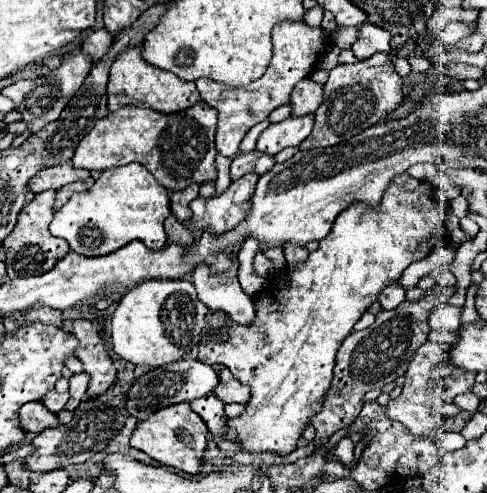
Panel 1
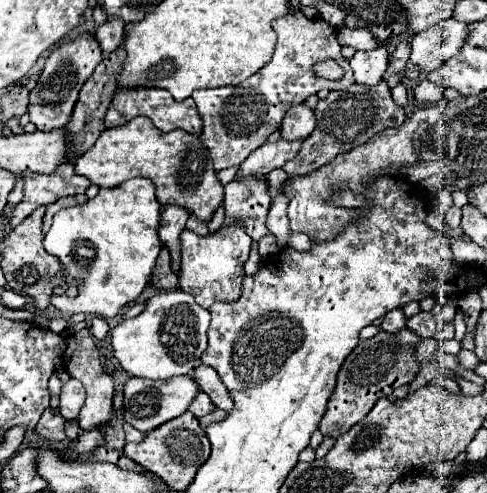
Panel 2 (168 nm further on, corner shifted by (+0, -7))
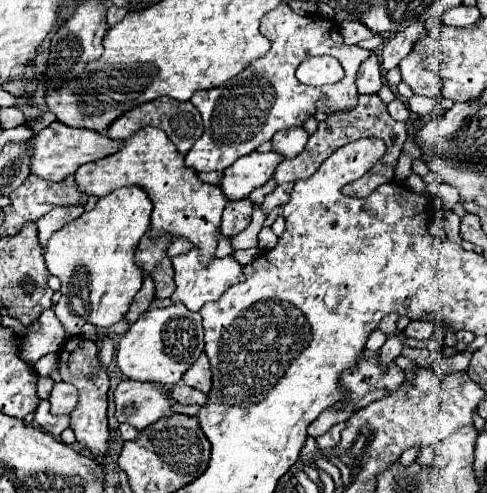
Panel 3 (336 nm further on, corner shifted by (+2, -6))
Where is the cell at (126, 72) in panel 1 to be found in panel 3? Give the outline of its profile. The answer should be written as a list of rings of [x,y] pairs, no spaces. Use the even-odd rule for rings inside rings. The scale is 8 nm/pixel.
[[[161,97],[161,99],[153,99],[151,103],[143,103],[139,107],[133,107],[127,115],[121,115],[119,119],[115,119],[115,123],[111,123],[111,127],[107,129],[107,137],[121,141],[125,137],[129,137],[131,133],[135,133],[137,129],[141,129],[143,125],[153,125],[159,127],[167,133],[167,137],[177,145],[179,153],[187,153],[193,143],[199,139],[199,135],[203,133],[203,123],[201,123],[201,115],[195,109],[195,105],[191,101],[175,101],[171,97]]]

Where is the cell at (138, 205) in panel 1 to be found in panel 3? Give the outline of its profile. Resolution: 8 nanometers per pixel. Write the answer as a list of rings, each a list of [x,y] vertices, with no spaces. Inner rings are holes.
[[[121,187],[101,197],[95,209],[51,235],[45,247],[45,265],[51,275],[61,279],[63,295],[55,305],[55,315],[67,335],[79,335],[85,323],[111,327],[125,317],[143,283],[143,269],[135,263],[135,251],[139,239],[149,231],[151,211],[153,203],[145,189]]]

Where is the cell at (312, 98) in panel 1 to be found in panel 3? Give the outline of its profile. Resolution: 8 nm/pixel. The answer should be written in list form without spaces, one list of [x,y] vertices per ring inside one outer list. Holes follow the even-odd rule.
[[[293,127],[287,131],[275,133],[271,143],[273,143],[273,151],[279,151],[283,157],[291,159],[305,149],[307,139],[309,139],[309,133],[303,127]]]

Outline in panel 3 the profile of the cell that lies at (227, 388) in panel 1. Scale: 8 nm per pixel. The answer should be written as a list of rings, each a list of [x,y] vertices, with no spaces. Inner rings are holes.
[[[205,353],[199,355],[199,359],[187,369],[187,373],[183,375],[185,385],[195,387],[203,393],[211,391],[211,369],[209,369],[209,359]]]

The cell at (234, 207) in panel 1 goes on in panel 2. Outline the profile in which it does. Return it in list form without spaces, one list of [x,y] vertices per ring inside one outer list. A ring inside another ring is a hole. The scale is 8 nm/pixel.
[[[223,226],[219,232],[201,238],[191,230],[181,232],[181,272],[179,288],[193,294],[195,302],[203,308],[209,308],[213,302],[231,302],[241,296],[243,266],[249,258],[251,238],[241,226]]]

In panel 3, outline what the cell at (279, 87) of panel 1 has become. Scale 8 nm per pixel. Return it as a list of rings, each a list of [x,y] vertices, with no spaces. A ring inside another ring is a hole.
[[[281,3],[261,19],[261,33],[271,41],[271,49],[265,57],[253,61],[225,85],[197,91],[191,97],[191,103],[203,117],[205,131],[185,155],[187,167],[193,167],[195,171],[225,171],[239,157],[255,151],[261,143],[269,141],[279,129],[303,125],[307,115],[315,113],[315,101],[319,97],[327,97],[327,113],[355,107],[355,75],[361,61],[369,57],[369,51],[357,45],[345,45],[337,23],[333,23],[331,19],[297,15],[287,3]],[[309,55],[333,55],[343,65],[345,77],[339,83],[323,87],[299,83],[295,69]]]

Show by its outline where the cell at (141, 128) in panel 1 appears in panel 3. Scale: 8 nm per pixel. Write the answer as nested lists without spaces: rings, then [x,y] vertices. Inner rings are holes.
[[[141,127],[135,135],[123,139],[123,147],[107,159],[97,159],[75,171],[75,181],[87,195],[105,197],[111,191],[127,185],[139,185],[153,201],[151,235],[181,235],[201,249],[201,259],[207,263],[215,255],[217,231],[221,225],[221,213],[225,207],[225,195],[219,185],[203,183],[197,171],[185,165],[185,155],[179,155],[177,147],[167,139],[159,127]]]

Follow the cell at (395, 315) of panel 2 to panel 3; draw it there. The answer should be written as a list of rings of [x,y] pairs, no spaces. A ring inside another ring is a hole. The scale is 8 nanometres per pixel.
[[[399,331],[399,333],[393,333],[387,337],[385,345],[381,347],[381,363],[387,365],[389,361],[393,361],[395,357],[401,355],[401,349],[403,349],[403,341],[405,341],[405,335]]]

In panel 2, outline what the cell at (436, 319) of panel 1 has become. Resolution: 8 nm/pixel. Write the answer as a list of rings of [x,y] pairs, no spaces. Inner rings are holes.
[[[419,312],[407,320],[407,328],[411,332],[415,332],[419,338],[433,338],[437,334],[439,326],[441,324],[435,320],[435,316],[431,312]]]

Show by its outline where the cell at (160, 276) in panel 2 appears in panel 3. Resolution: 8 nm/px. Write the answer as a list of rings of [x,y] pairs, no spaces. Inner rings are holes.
[[[145,277],[143,287],[141,287],[141,289],[139,289],[139,293],[135,295],[133,305],[131,305],[129,313],[127,313],[129,323],[137,321],[137,319],[139,319],[139,315],[141,315],[143,311],[147,311],[147,309],[149,309],[149,305],[151,305],[151,301],[153,301],[153,299],[155,299],[155,283],[151,283],[151,277]]]

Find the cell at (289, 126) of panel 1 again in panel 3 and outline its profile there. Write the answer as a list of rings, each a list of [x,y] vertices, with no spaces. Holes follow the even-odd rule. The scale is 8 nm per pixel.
[[[253,151],[245,157],[239,157],[239,161],[235,161],[231,167],[223,171],[223,179],[219,187],[223,189],[227,199],[235,201],[235,199],[249,197],[253,189],[265,185],[273,177],[281,161],[283,155],[275,151],[267,151],[267,153]]]

